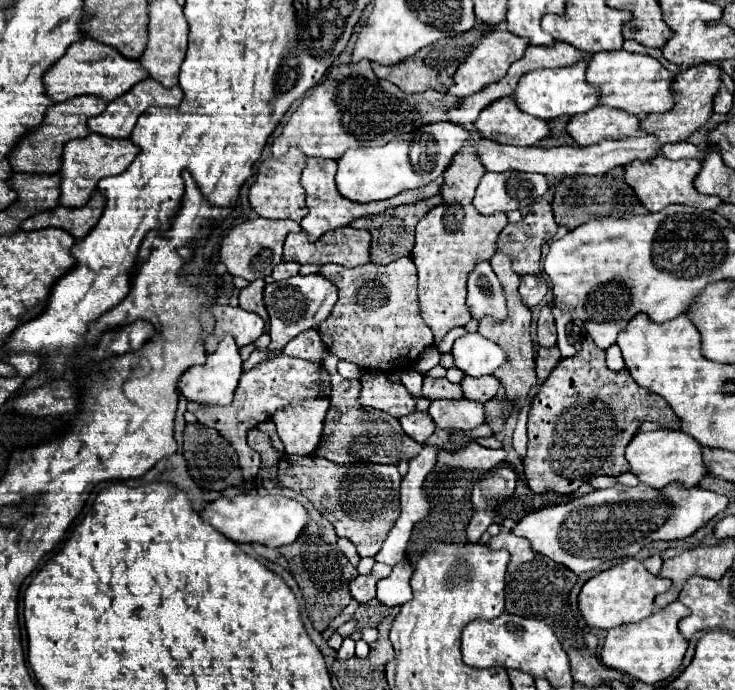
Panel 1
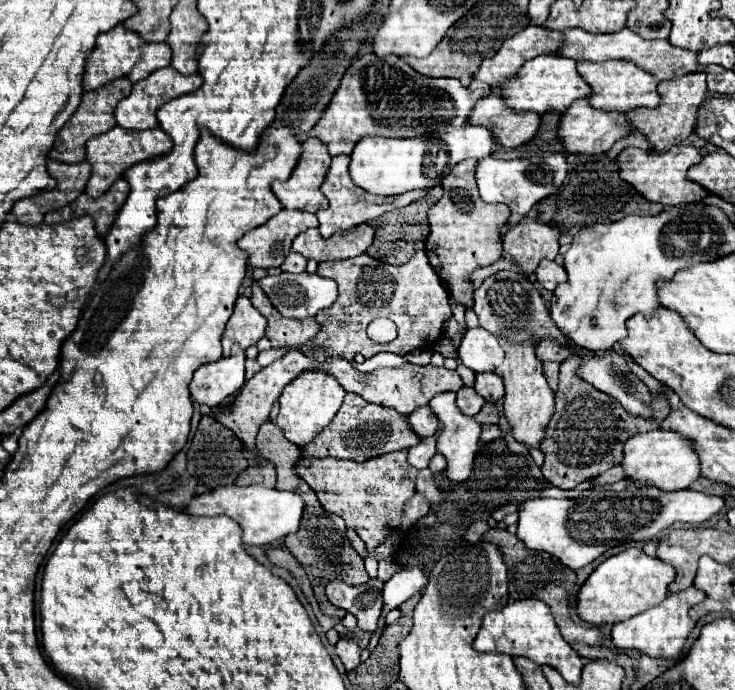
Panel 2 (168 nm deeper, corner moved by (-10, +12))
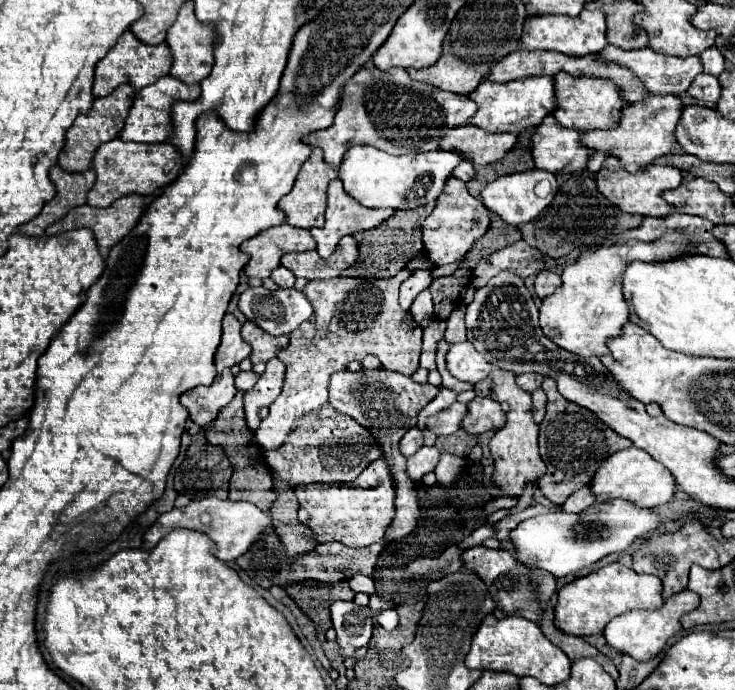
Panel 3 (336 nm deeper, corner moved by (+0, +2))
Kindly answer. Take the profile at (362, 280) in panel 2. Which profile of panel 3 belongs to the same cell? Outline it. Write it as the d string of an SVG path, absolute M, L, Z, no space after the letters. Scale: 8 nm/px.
M404 268L394 278L386 280L360 280L360 278L334 278L312 280L304 286L302 294L310 300L314 314L296 328L288 338L288 346L278 352L286 366L286 380L282 394L272 402L268 416L260 422L256 440L262 448L280 448L288 432L294 430L296 420L328 402L328 382L338 370L344 370L352 360L362 362L364 356L374 354L384 368L412 376L418 370L422 352L422 328L412 316L400 310L398 288L410 276Z

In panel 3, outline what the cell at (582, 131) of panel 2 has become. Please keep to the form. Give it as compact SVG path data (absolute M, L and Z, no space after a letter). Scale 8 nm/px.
M548 114L532 134L534 166L552 174L582 170L592 150L580 146L580 136L582 132L558 126Z

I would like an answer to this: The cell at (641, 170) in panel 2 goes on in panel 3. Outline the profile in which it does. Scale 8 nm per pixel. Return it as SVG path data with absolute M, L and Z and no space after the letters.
M608 156L600 168L600 172L596 174L596 184L598 184L598 192L602 196L606 196L614 206L618 206L620 210L628 212L628 214L640 214L640 216L668 216L672 212L672 206L668 206L668 202L662 200L662 192L664 190L674 190L676 186L680 186L682 182L682 174L680 170L666 166L666 164L650 164L646 168L640 168L636 174L626 172L620 164L618 158Z

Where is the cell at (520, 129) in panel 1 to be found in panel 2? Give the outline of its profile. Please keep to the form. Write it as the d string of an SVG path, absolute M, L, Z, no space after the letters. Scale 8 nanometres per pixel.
M492 90L474 106L468 122L490 128L502 144L508 148L518 148L534 138L540 126L540 116L534 112L514 112L506 106L500 90Z

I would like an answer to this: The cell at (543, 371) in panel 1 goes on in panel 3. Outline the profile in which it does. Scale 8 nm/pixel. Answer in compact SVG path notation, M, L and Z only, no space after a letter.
M536 390L532 394L532 412L534 412L534 422L540 424L546 412L546 394L542 390Z

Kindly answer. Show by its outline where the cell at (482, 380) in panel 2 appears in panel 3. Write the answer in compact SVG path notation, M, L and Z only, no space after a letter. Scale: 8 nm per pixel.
M476 396L468 404L468 414L460 422L462 430L466 430L468 434L500 430L504 424L506 424L506 414L500 408L500 404L482 396Z

